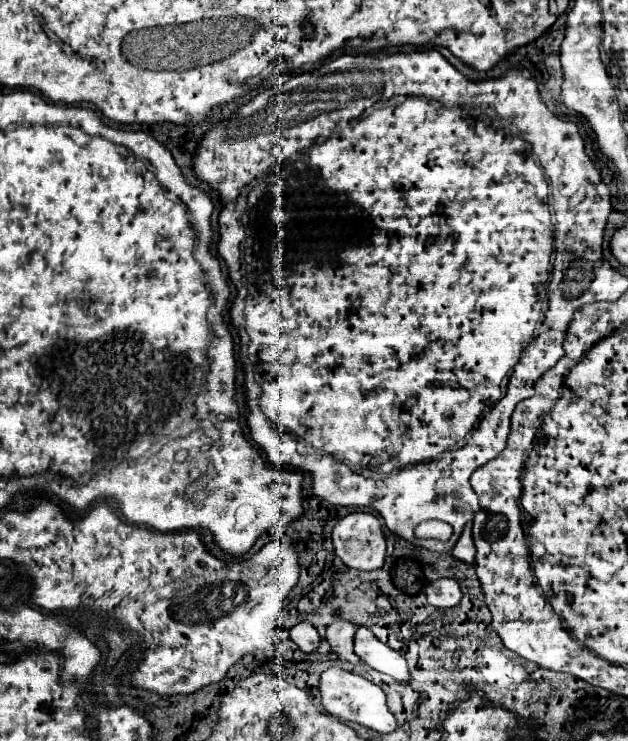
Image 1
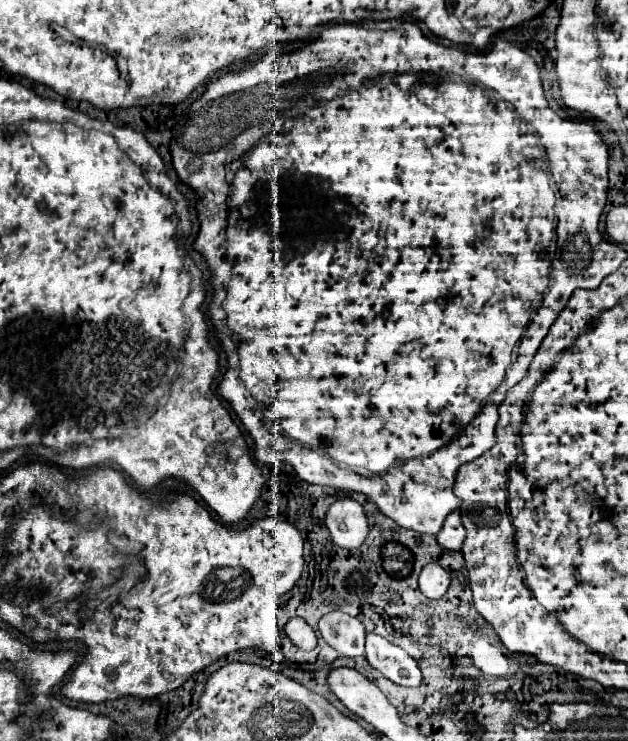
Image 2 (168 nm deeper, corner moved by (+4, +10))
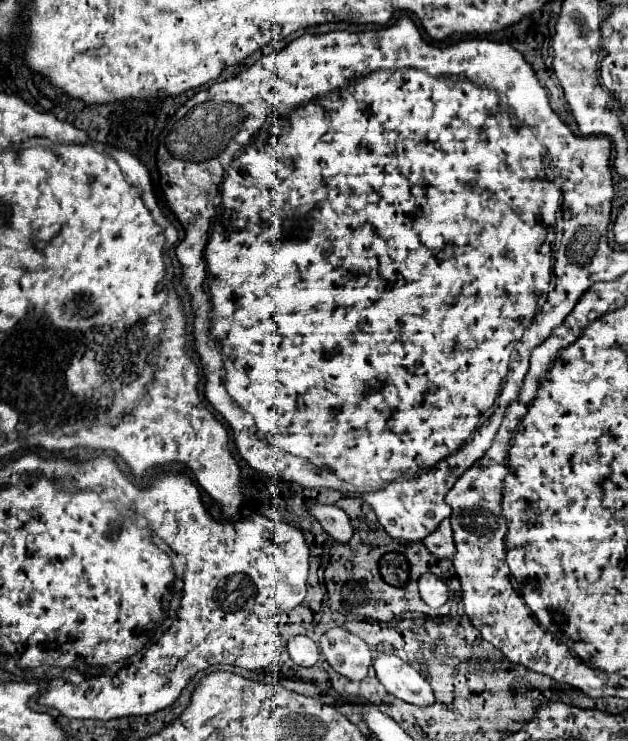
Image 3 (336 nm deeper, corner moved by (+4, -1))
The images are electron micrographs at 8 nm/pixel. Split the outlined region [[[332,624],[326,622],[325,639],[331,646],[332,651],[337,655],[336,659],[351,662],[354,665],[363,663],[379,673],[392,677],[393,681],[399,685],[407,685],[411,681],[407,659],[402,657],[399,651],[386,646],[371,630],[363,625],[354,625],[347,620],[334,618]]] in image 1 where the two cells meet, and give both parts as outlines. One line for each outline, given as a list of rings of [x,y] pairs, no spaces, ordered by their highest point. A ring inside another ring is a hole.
[[[334,618],[332,624],[326,622],[325,639],[337,655],[336,659],[351,662],[354,665],[361,663],[353,650],[357,625],[347,620]]]
[[[363,625],[357,627],[353,650],[356,657],[360,657],[361,663],[392,677],[399,685],[407,685],[411,681],[407,659],[404,659],[399,651],[382,643]]]

